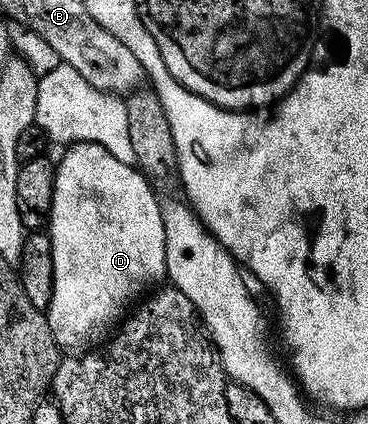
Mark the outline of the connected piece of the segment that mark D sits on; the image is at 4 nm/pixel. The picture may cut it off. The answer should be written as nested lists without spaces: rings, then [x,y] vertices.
[[[97,140],[78,141],[68,146],[62,153],[65,154],[62,155],[61,162],[58,160],[55,165],[53,175],[53,198],[51,199],[51,211],[49,212],[47,222],[47,232],[51,239],[51,259],[53,260],[53,290],[51,291],[51,303],[47,310],[47,316],[49,326],[51,327],[51,335],[57,340],[58,346],[65,348],[66,345],[66,347],[69,348],[66,350],[77,351],[82,347],[96,346],[93,344],[95,344],[101,336],[104,338],[106,334],[126,316],[130,306],[132,306],[146,290],[156,286],[158,284],[158,282],[156,283],[157,280],[162,280],[162,278],[165,277],[165,236],[163,235],[161,201],[159,197],[153,194],[151,187],[153,185],[151,184],[150,178],[142,173],[139,168],[123,163],[119,159],[115,159],[115,155],[111,155],[111,151],[107,151],[107,147],[100,145]]]

